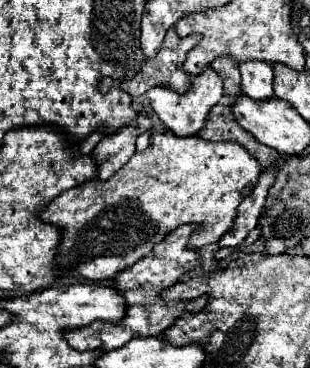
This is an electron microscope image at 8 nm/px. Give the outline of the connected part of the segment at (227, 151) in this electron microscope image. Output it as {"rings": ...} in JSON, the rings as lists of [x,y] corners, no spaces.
{"rings":[[[150,131],[148,149],[136,151],[132,159],[116,175],[112,175],[112,179],[90,179],[80,187],[64,191],[40,213],[40,219],[60,225],[64,229],[64,239],[60,243],[60,251],[56,257],[60,267],[72,267],[90,281],[106,281],[114,279],[120,271],[124,271],[124,267],[152,253],[152,247],[156,243],[164,241],[170,235],[170,231],[184,223],[198,225],[190,241],[192,247],[216,243],[234,225],[238,205],[256,187],[260,171],[262,169],[258,159],[248,155],[248,151],[238,143],[216,143],[200,139],[198,135],[178,137],[170,131]]]}

